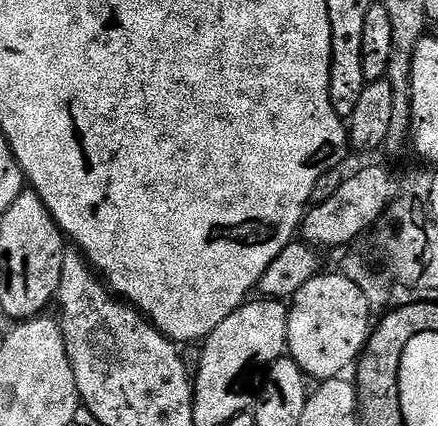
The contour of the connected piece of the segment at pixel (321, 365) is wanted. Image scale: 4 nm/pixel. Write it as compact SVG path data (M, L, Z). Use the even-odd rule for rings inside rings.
M344 274L338 276L313 276L300 286L288 307L289 359L296 361L307 377L315 381L333 380L341 377L346 367L353 365L361 355L372 333L372 309L364 290L356 286Z

